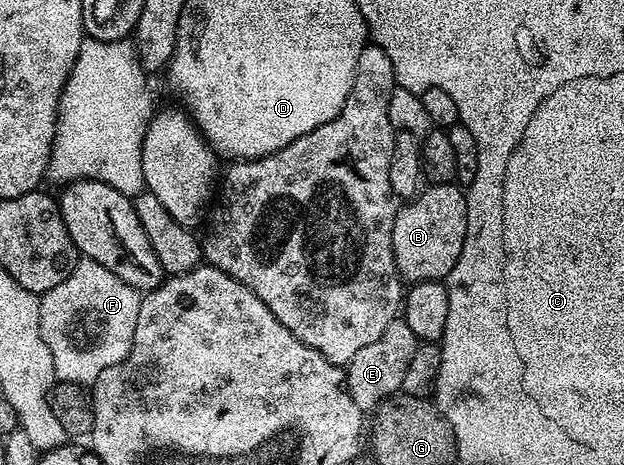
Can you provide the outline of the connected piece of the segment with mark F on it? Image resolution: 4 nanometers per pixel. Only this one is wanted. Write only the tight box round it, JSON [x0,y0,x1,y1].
[39,256,140,385]

